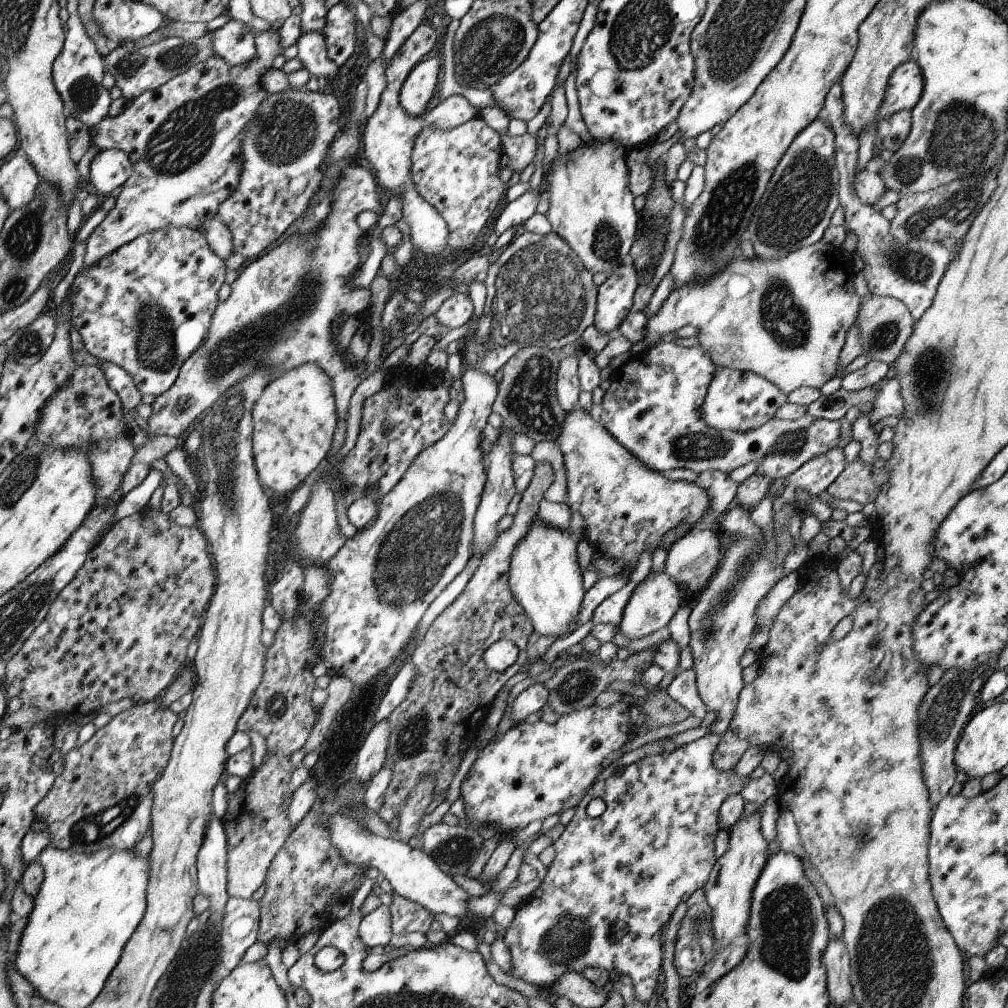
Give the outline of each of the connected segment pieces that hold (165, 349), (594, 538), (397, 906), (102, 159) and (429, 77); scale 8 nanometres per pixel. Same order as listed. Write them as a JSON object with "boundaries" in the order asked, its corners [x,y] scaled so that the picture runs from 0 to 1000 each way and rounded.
{"boundaries":[[[[165,225],[145,231],[144,233],[136,234],[131,240],[127,240],[111,252],[105,253],[99,260],[78,268],[78,271],[74,274],[67,288],[66,294],[72,302],[73,325],[77,327],[79,333],[81,333],[83,345],[91,351],[91,353],[98,355],[99,358],[107,357],[107,359],[120,363],[131,374],[134,384],[139,388],[141,393],[159,393],[172,383],[173,378],[179,371],[181,363],[183,363],[184,359],[195,348],[196,343],[199,343],[206,335],[212,310],[214,310],[214,306],[217,304],[216,288],[218,288],[218,284],[222,282],[222,272],[224,272],[222,260],[220,260],[219,255],[212,250],[207,239],[204,238],[202,232],[196,227],[191,227],[190,225]]],[[[577,404],[566,405],[559,415],[559,422],[552,437],[555,442],[556,448],[558,449],[560,468],[563,480],[563,498],[563,500],[566,503],[567,507],[573,507],[579,513],[580,518],[580,536],[584,538],[593,551],[607,551],[612,555],[621,557],[629,565],[633,558],[635,550],[641,546],[645,545],[648,550],[648,546],[651,543],[656,543],[659,539],[660,532],[668,527],[668,524],[675,523],[677,519],[683,519],[686,524],[690,524],[691,518],[699,511],[700,506],[703,503],[703,492],[700,490],[699,486],[696,486],[689,478],[684,479],[683,477],[667,477],[664,476],[662,470],[653,468],[652,466],[646,465],[641,462],[639,458],[631,454],[628,449],[626,449],[620,441],[617,441],[596,420],[596,418],[589,417],[585,408],[578,406]]],[[[390,886],[390,896],[386,899],[388,922],[391,927],[418,925],[422,927],[432,912],[424,901]]],[[[102,148],[90,160],[88,181],[96,192],[107,192],[127,181],[131,173],[132,160],[126,152],[119,148]]],[[[424,58],[410,67],[396,91],[397,105],[410,116],[420,114],[433,91],[437,73],[437,60]]]]}

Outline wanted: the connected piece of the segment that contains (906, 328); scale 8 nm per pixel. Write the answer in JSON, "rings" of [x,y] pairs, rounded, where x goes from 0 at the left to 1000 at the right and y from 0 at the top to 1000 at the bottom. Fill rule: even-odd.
{"rings":[[[863,293],[855,297],[853,310],[846,323],[853,336],[855,353],[861,357],[885,362],[896,348],[898,339],[906,328],[907,317],[901,305],[889,295],[870,295]]]}

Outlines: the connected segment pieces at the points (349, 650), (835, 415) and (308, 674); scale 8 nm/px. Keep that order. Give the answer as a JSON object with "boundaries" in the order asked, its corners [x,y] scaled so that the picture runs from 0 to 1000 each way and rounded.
{"boundaries":[[[[465,365],[456,375],[460,398],[445,429],[419,447],[398,478],[377,495],[371,520],[344,535],[325,558],[328,586],[315,602],[323,618],[320,656],[329,670],[344,671],[352,680],[367,677],[390,658],[425,601],[468,552],[468,518],[483,478],[476,438],[495,381],[474,366]]],[[[833,384],[827,390],[813,392],[808,399],[802,401],[801,411],[811,416],[832,418],[851,399],[853,389],[841,389]]],[[[294,608],[288,615],[280,615],[264,651],[262,673],[239,710],[236,724],[254,724],[262,730],[266,744],[288,750],[303,740],[313,720],[313,702],[308,696],[313,679],[308,663],[315,655],[315,643],[304,610]]]]}

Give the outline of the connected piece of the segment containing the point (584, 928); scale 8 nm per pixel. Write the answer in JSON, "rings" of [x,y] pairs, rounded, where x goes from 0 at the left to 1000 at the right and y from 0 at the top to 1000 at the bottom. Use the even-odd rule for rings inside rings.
{"rings":[[[702,728],[698,731],[693,732],[686,737],[680,738],[671,742],[669,746],[663,748],[661,746],[657,746],[654,749],[645,750],[639,752],[638,754],[631,755],[626,759],[623,759],[622,762],[617,766],[617,768],[610,768],[605,770],[603,773],[594,774],[592,777],[589,777],[587,781],[584,782],[583,786],[579,789],[579,792],[574,796],[573,800],[571,801],[570,808],[564,817],[561,819],[559,828],[551,833],[549,836],[550,843],[552,844],[552,851],[548,855],[548,857],[543,861],[543,867],[540,873],[537,875],[536,882],[532,882],[531,885],[522,890],[521,893],[516,895],[516,899],[512,901],[512,905],[509,911],[509,914],[506,916],[506,919],[499,925],[499,932],[500,937],[504,939],[506,945],[506,959],[507,961],[505,964],[499,962],[501,965],[506,966],[512,970],[512,972],[520,972],[524,976],[530,976],[530,978],[534,978],[537,982],[545,983],[549,977],[553,975],[553,972],[560,967],[563,963],[571,963],[577,965],[583,959],[591,959],[593,961],[599,961],[605,964],[606,962],[610,962],[611,964],[620,966],[626,970],[630,980],[631,990],[635,992],[635,994],[643,995],[645,990],[649,988],[649,982],[651,982],[651,976],[654,975],[653,966],[655,966],[655,958],[657,958],[657,927],[655,927],[655,923],[657,923],[657,919],[665,913],[665,909],[667,909],[667,905],[671,903],[671,899],[675,897],[675,895],[679,895],[679,893],[683,893],[685,889],[687,889],[687,885],[690,885],[692,881],[697,881],[700,877],[700,874],[703,872],[703,868],[705,867],[708,859],[711,857],[710,849],[708,849],[708,827],[710,827],[710,823],[714,823],[713,819],[711,818],[712,813],[712,805],[718,793],[722,792],[724,789],[728,787],[732,787],[735,785],[735,782],[739,780],[740,777],[743,776],[743,771],[733,771],[730,768],[726,768],[726,765],[713,765],[707,758],[707,750],[708,746],[711,744],[712,737],[715,736],[714,729]],[[587,792],[597,792],[601,798],[601,804],[599,807],[594,811],[586,812],[581,807],[581,800]]]}

